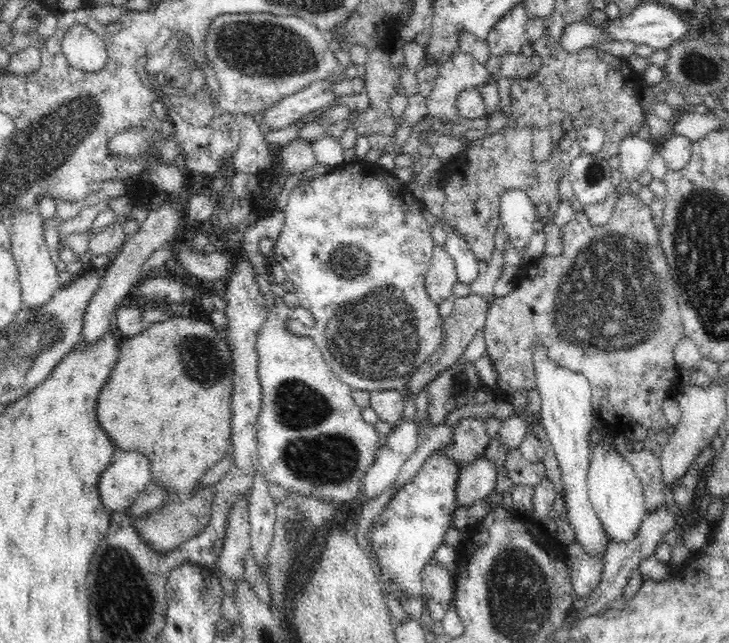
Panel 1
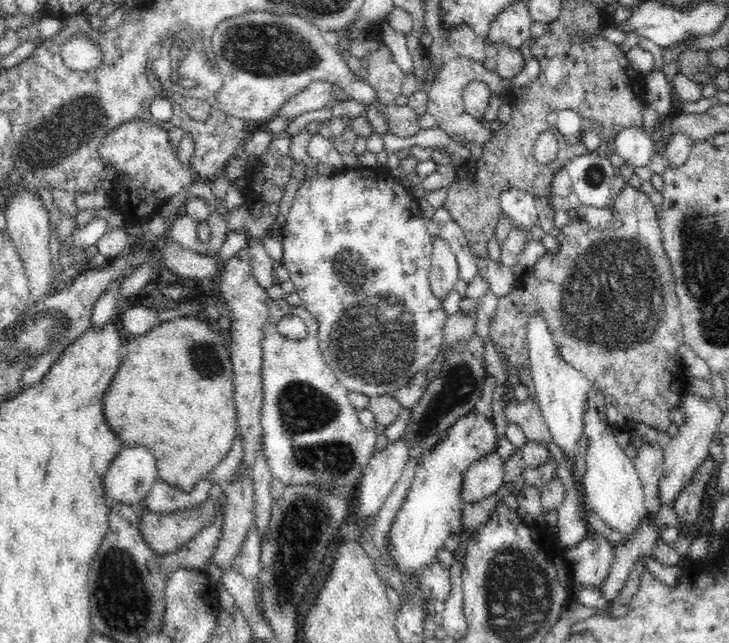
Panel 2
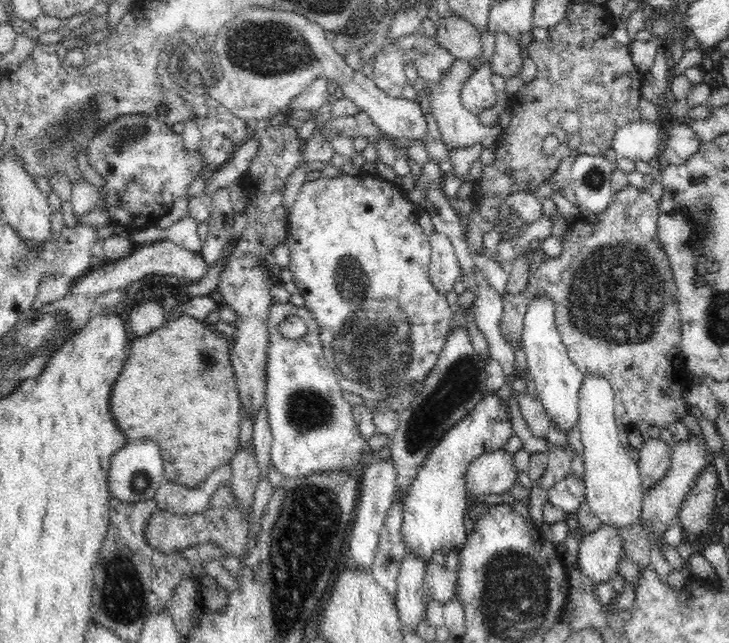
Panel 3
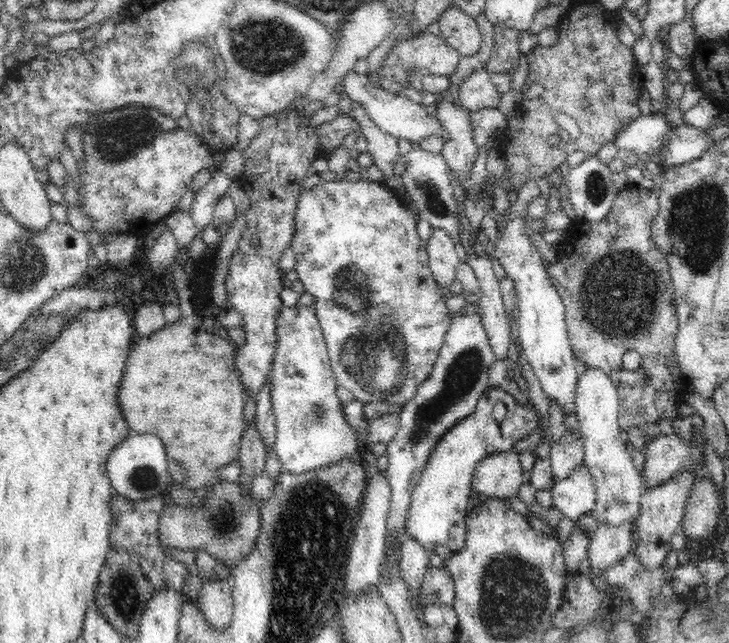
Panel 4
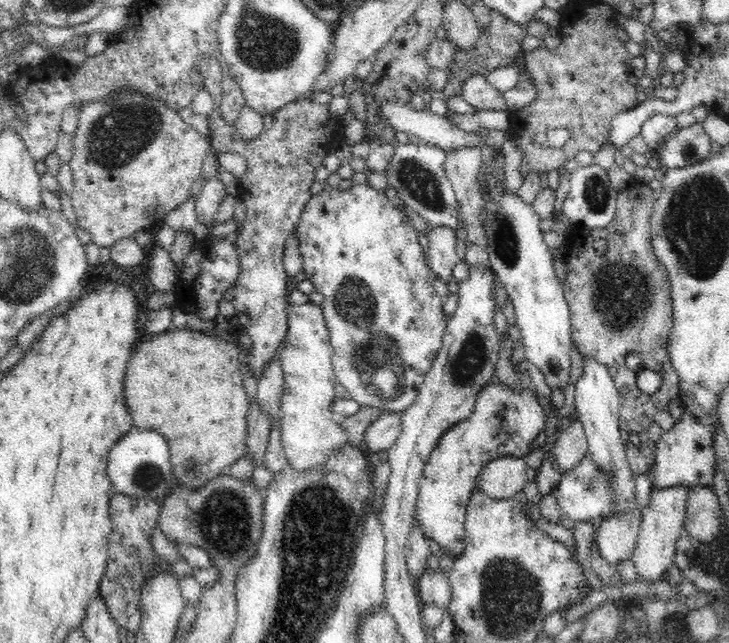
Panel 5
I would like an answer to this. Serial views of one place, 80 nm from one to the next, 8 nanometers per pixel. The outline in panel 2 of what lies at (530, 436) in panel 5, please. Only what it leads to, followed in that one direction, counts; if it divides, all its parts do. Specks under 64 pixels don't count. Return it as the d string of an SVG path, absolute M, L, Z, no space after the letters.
M476 409L458 420L444 438L428 452L416 468L411 487L407 490L394 520L391 522L387 549L395 568L402 576L414 576L436 560L437 552L452 533L467 537L462 526L462 481L466 470L482 456L496 451L498 440L492 420Z

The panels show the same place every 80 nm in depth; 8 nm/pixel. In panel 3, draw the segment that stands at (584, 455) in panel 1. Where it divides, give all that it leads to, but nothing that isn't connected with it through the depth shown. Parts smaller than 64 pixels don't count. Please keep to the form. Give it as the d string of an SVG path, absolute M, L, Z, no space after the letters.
M546 295L535 297L525 313L522 344L527 357L530 378L534 379L547 416L564 434L568 434L578 424L579 390L585 374L582 374L570 360L566 347L562 344L561 336L558 334L555 317L556 305L552 303L552 299Z

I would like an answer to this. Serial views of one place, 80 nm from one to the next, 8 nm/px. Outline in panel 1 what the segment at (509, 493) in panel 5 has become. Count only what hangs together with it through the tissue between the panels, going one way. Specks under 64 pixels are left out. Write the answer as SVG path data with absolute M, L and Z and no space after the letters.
M484 457L464 465L458 471L455 488L459 506L469 507L494 492L497 476L494 461Z

